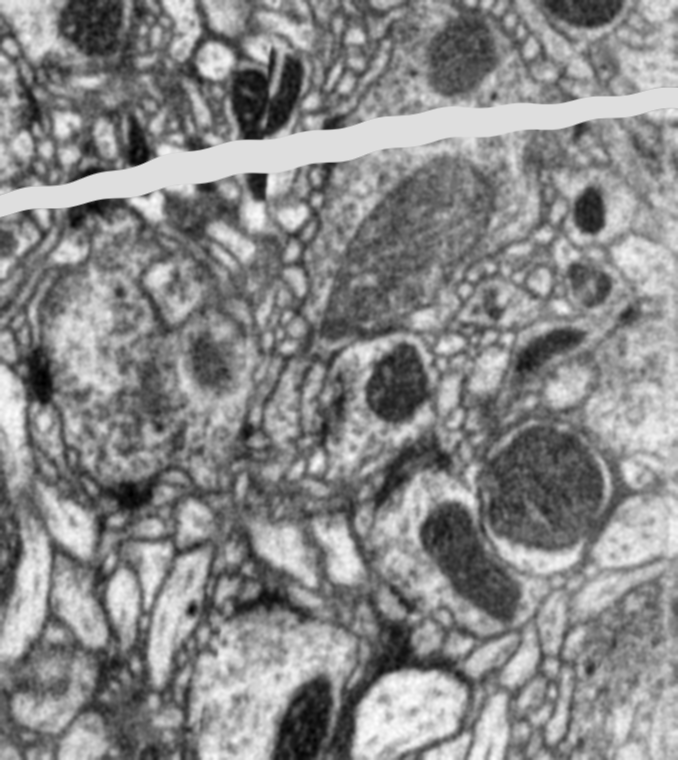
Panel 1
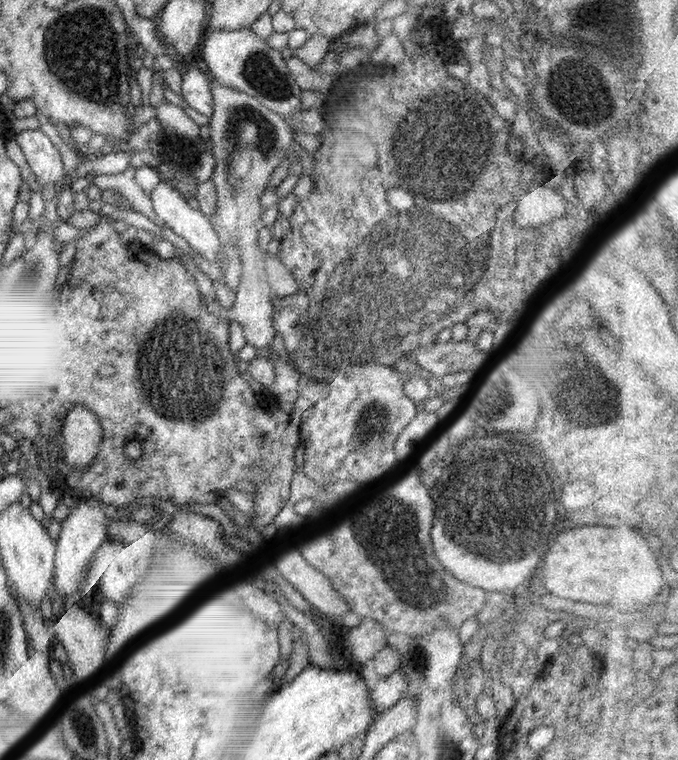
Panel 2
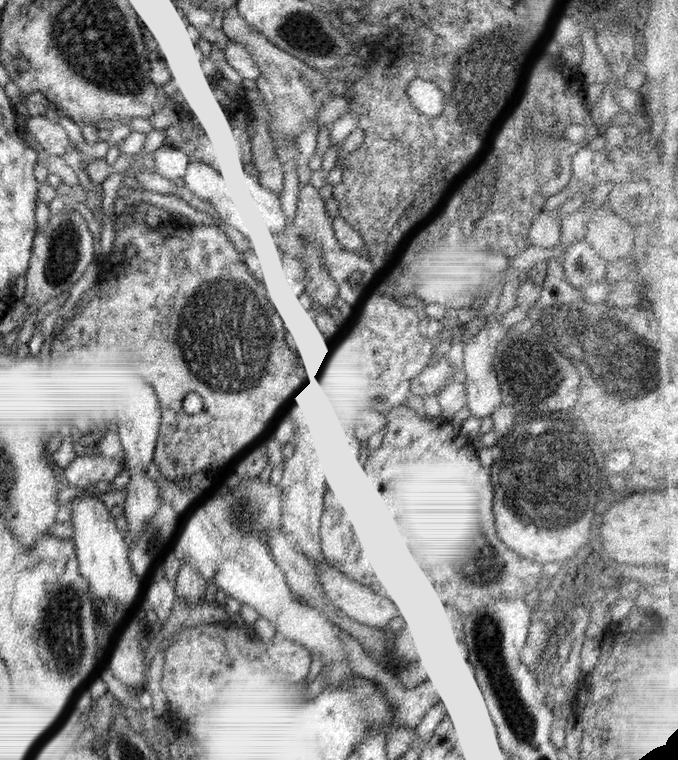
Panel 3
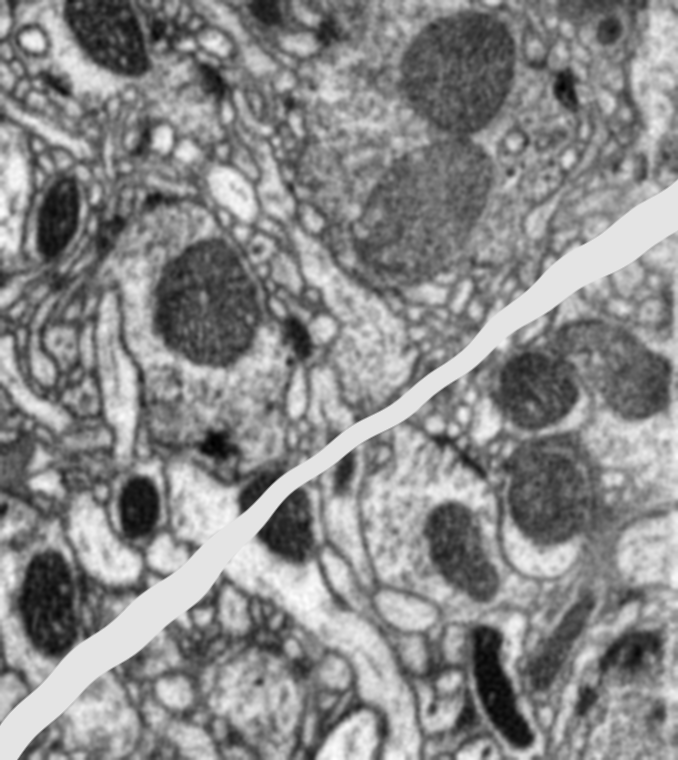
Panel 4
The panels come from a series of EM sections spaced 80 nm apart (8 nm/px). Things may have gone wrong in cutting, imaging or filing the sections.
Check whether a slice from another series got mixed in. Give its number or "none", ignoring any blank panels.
none

